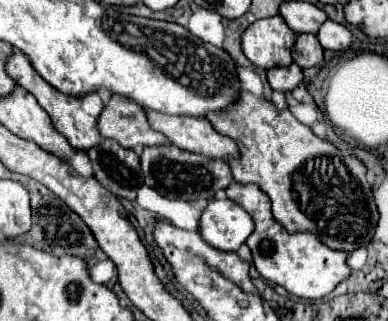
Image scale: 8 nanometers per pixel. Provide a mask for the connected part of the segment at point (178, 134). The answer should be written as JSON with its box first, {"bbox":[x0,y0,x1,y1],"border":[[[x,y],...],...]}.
{"bbox":[147,111,241,159],"border":[[[147,111],[149,123],[153,129],[161,131],[173,145],[185,151],[193,151],[205,157],[213,159],[229,159],[229,157],[241,157],[235,141],[229,137],[217,133],[213,125],[199,117],[175,117],[175,115],[163,115]]]}

